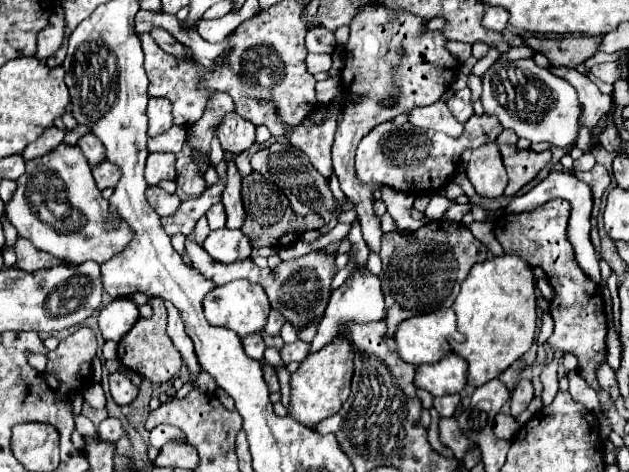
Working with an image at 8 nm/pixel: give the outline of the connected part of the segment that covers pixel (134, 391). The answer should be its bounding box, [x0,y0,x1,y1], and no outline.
[109,373,139,405]

